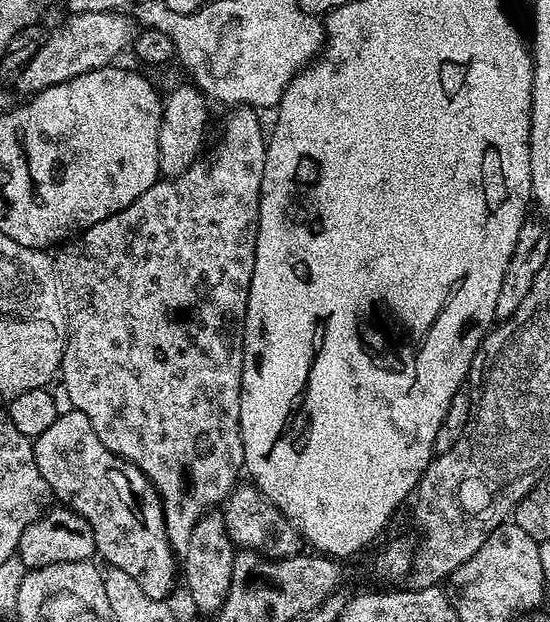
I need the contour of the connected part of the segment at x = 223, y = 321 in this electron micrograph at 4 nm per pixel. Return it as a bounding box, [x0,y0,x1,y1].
[54,107,267,555]

